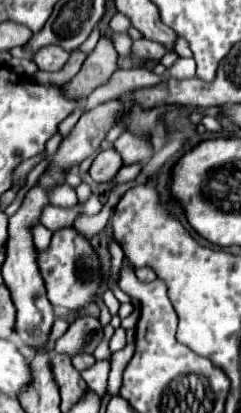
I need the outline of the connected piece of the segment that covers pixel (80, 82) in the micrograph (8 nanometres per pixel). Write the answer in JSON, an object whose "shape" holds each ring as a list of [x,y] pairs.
{"shape":[[[100,39],[96,49],[90,53],[90,57],[86,59],[86,63],[82,65],[80,73],[64,85],[66,93],[74,99],[78,97],[88,97],[94,87],[106,83],[110,79],[110,75],[116,71],[116,49],[112,47],[112,43],[108,39]]]}

